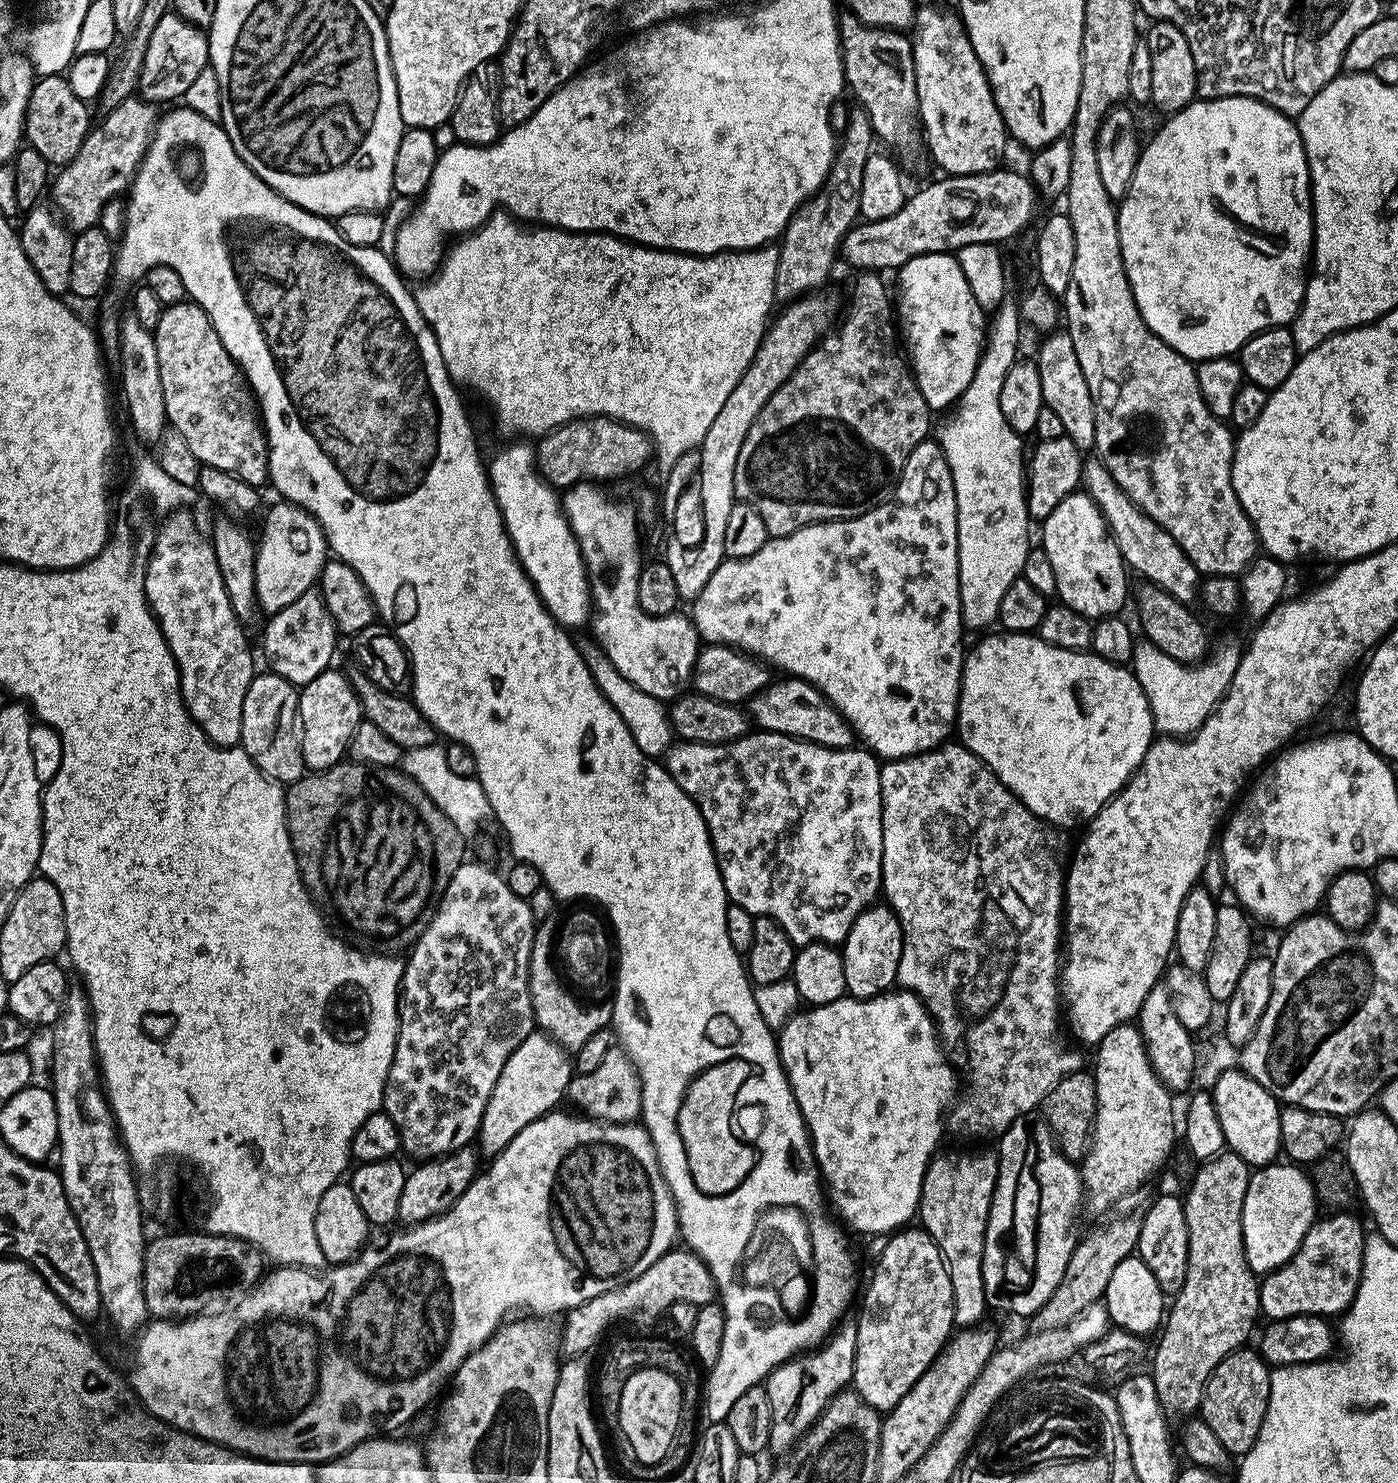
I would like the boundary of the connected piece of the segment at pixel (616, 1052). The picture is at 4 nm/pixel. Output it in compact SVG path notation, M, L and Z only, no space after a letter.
M619 1046L610 1049L604 1061L590 1074L573 1075L566 1096L569 1101L572 1099L573 1109L606 1124L630 1124L639 1121L642 1116L640 1075L627 1052Z

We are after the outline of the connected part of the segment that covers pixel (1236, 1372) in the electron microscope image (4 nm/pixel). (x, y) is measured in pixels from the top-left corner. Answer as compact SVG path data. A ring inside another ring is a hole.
M1255 1347L1235 1348L1218 1366L1214 1366L1212 1376L1204 1387L1204 1397L1200 1403L1199 1419L1214 1430L1218 1442L1226 1446L1233 1457L1243 1458L1254 1446L1266 1418L1267 1402L1270 1398L1270 1368Z

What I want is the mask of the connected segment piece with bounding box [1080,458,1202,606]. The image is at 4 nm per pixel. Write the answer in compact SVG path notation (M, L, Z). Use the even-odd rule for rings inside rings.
M1098 458L1084 460L1084 468L1080 472L1083 491L1098 506L1098 510L1104 515L1108 523L1108 533L1114 538L1118 546L1118 554L1122 557L1125 565L1133 573L1137 572L1143 581L1154 584L1166 590L1166 594L1174 594L1178 602L1192 606L1198 600L1198 585L1202 574L1190 562L1190 558L1178 546L1178 542L1172 544L1174 538L1154 518L1150 518L1132 501L1127 494L1114 482L1114 474L1106 470L1106 466ZM1195 602L1195 603L1194 603Z

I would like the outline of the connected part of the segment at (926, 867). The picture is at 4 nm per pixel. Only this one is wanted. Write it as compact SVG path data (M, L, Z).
M945 742L939 748L932 749L931 752L920 752L916 756L908 756L905 760L889 760L880 769L880 789L882 790L882 870L880 879L882 881L882 896L892 913L898 918L902 926L904 935L904 945L902 946L902 958L898 962L898 974L896 984L905 992L912 992L921 1000L927 1008L928 1013L933 1018L936 1026L936 1034L940 1038L940 1043L944 1050L944 1055L948 1057L949 1064L956 1069L957 1073L968 1083L968 1089L959 1093L958 1099L953 1103L946 1116L946 1128L952 1132L957 1132L960 1136L969 1136L972 1142L988 1142L988 1139L1003 1136L1013 1122L1020 1116L1025 1116L1028 1112L1036 1112L1041 1107L1046 1098L1046 1094L1064 1076L1069 1076L1072 1072L1081 1071L1085 1067L1084 1056L1080 1052L1075 1052L1072 1048L1063 1048L1060 1040L1056 1037L1056 1031L1062 1028L1062 929L1064 927L1064 877L1070 859L1068 844L1064 841L1065 833L1054 824L1047 824L1042 818L1038 818L1028 809L1021 800L1013 794L997 776L983 764L969 748L964 747L959 742Z

